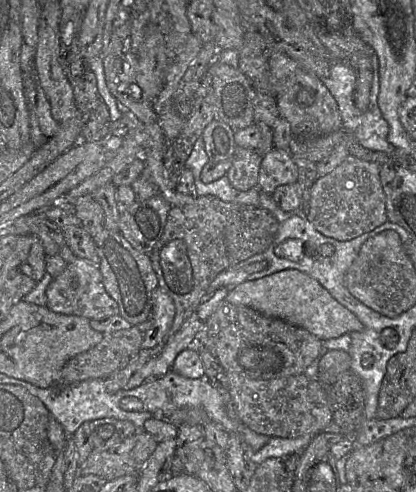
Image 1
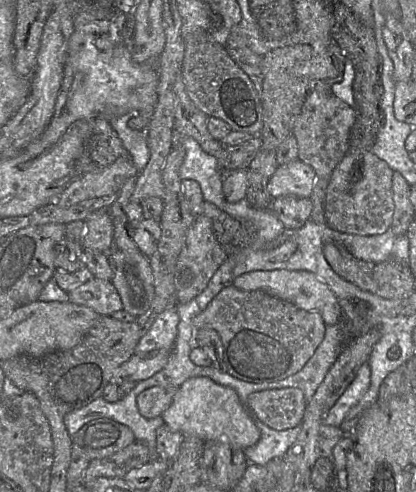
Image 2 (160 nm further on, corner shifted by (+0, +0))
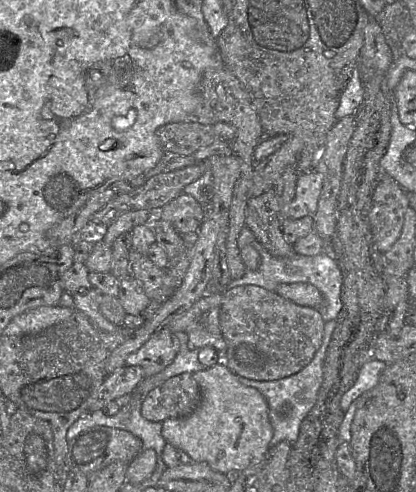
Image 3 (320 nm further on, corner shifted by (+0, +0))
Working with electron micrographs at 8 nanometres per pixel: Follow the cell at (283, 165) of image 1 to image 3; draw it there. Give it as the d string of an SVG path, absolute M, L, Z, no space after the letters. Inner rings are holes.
M315 170L300 172L296 180L295 195L286 207L286 217L299 219L317 211L323 176Z

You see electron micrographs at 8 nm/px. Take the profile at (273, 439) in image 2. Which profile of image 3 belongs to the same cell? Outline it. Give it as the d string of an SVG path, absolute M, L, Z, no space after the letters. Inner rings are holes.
M336 320L325 322L323 340L320 348L316 351L309 364L296 374L272 381L256 381L238 377L242 384L257 389L267 400L269 421L273 429L270 447L282 441L287 441L292 445L297 441L300 425L317 400L318 391L323 380L323 363L335 327Z

